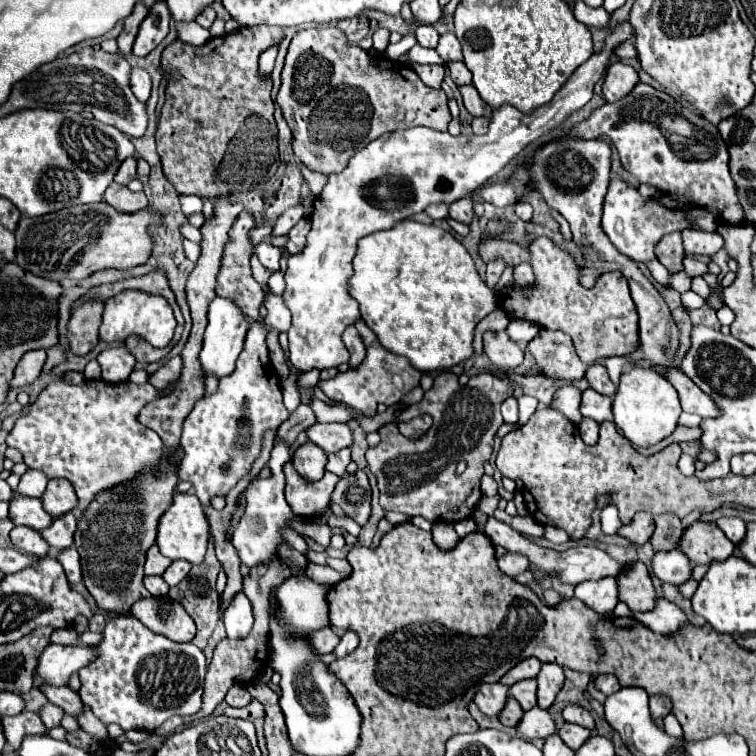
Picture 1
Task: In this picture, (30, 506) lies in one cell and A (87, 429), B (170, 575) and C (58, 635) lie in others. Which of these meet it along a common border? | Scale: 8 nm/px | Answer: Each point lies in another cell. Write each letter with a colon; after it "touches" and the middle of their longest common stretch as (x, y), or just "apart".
A: apart
B: apart
C: apart

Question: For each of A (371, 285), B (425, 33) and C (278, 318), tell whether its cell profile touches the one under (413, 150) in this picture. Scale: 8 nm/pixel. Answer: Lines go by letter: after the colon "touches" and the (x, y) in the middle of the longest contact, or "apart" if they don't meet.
A: touches (354, 257)
B: apart
C: touches (289, 311)

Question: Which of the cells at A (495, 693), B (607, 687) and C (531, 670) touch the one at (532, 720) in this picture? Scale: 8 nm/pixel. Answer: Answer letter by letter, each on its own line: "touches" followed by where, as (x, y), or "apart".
A: apart
B: apart
C: apart

